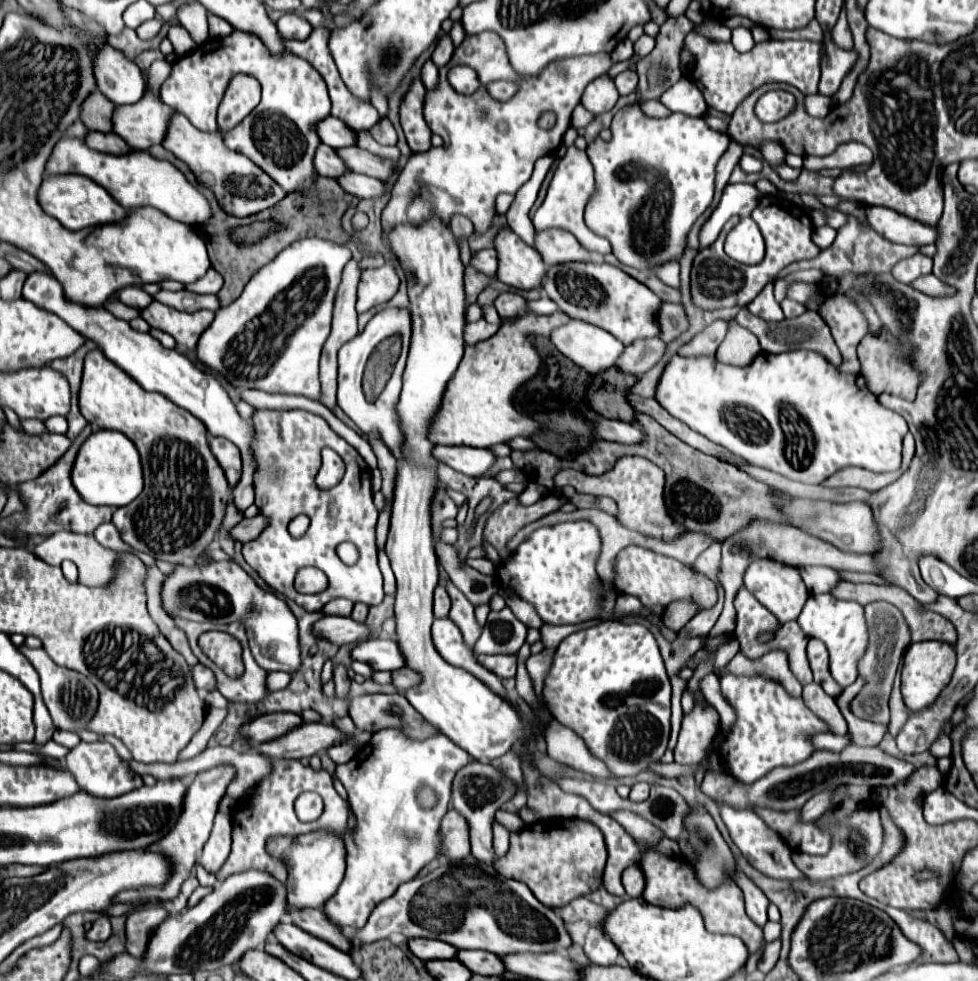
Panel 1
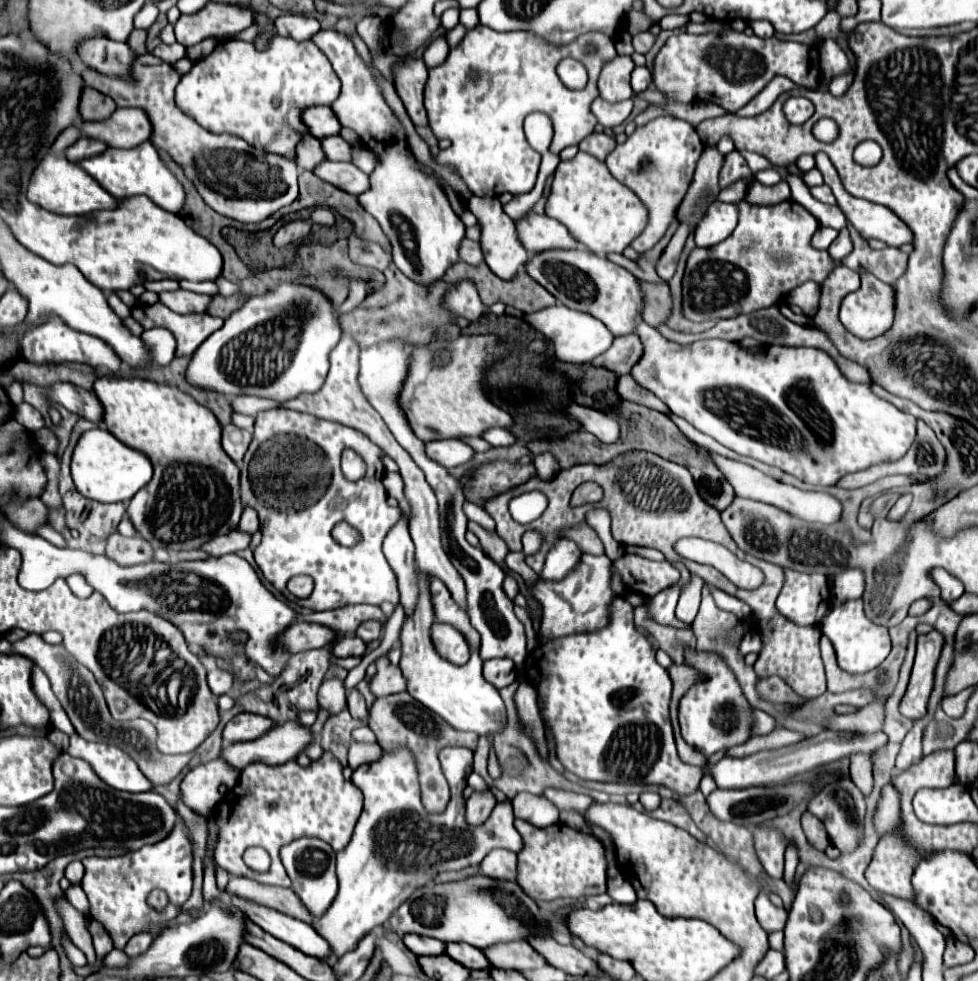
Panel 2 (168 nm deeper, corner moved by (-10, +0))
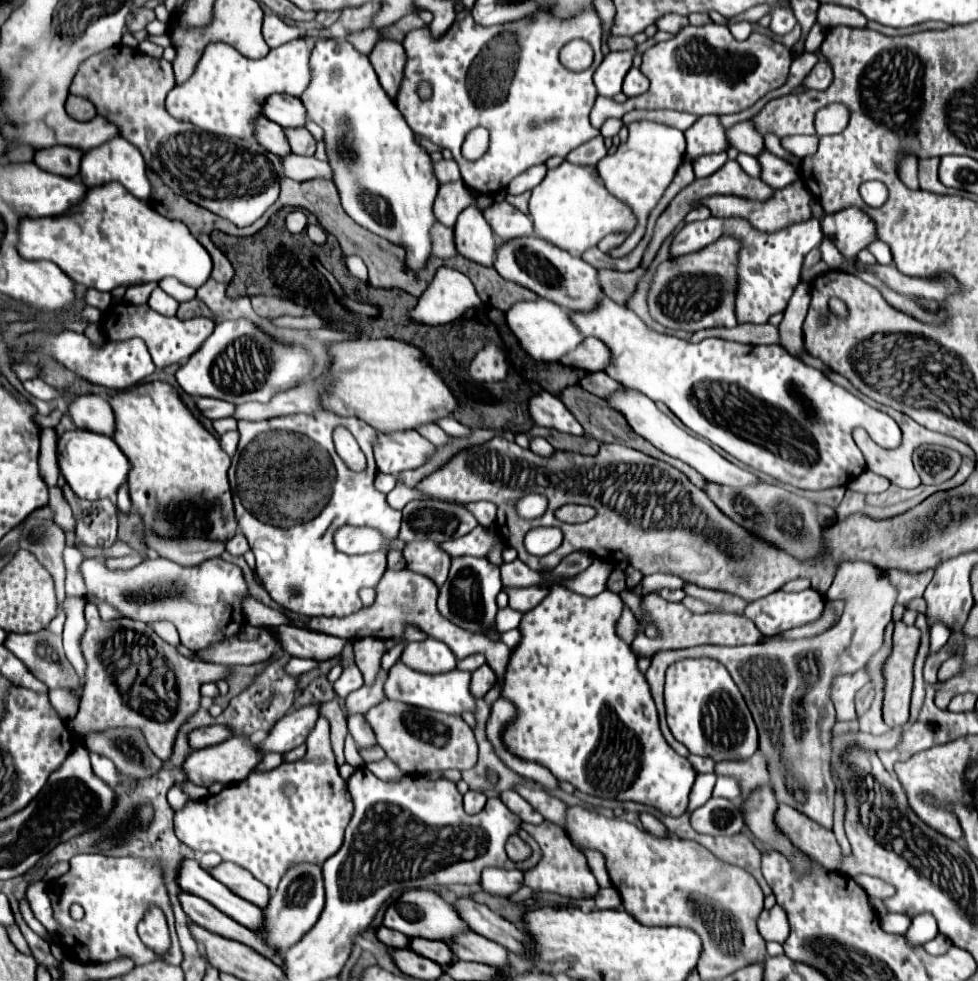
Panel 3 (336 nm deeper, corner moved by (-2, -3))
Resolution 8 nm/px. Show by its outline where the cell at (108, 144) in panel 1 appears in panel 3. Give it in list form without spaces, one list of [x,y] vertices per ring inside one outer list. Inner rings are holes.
[[[55,145],[41,149],[39,155],[35,155],[35,163],[43,169],[51,169],[51,173],[63,175],[63,177],[77,177],[79,163],[81,163],[83,151],[67,145]]]

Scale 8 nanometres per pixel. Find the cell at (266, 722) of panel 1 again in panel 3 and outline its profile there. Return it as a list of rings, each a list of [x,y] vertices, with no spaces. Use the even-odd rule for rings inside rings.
[[[209,725],[209,727],[195,729],[189,735],[189,745],[191,745],[191,749],[203,749],[203,747],[211,747],[211,745],[223,743],[231,735],[233,735],[233,731],[227,725]]]

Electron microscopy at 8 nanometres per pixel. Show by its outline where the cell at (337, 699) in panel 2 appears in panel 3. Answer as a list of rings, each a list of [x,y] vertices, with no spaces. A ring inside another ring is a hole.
[[[319,717],[307,737],[307,753],[303,759],[283,763],[271,771],[253,771],[241,783],[227,785],[217,795],[209,795],[201,801],[189,801],[175,813],[175,835],[193,851],[215,851],[223,857],[223,861],[247,869],[273,893],[289,863],[311,861],[321,865],[335,855],[343,845],[343,833],[351,821],[351,815],[353,799],[335,765],[335,755],[329,745],[329,721]]]

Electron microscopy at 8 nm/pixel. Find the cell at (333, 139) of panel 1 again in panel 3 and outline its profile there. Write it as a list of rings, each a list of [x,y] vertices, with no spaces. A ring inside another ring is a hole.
[[[271,95],[267,99],[267,107],[263,107],[263,113],[267,119],[281,127],[305,127],[307,125],[307,111],[301,99],[291,97],[291,95]]]

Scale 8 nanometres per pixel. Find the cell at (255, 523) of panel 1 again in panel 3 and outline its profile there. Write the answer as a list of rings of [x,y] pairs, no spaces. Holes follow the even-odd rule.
[[[145,533],[147,545],[151,545],[161,557],[175,561],[179,565],[201,565],[213,557],[221,557],[225,551],[223,541],[211,539],[159,539]]]

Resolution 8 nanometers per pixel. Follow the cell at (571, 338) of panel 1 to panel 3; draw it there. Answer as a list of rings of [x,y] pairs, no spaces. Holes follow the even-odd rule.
[[[537,299],[537,301],[523,301],[517,303],[511,311],[507,311],[505,315],[509,329],[515,333],[515,337],[519,339],[521,347],[535,359],[535,361],[545,361],[545,363],[559,363],[563,355],[567,355],[569,351],[573,351],[585,337],[579,331],[579,327],[575,327],[571,315],[547,301],[547,299]]]

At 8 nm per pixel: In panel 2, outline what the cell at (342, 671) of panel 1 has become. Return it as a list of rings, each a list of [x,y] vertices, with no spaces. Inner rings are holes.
[[[351,690],[351,692],[347,694],[347,704],[349,704],[349,712],[351,712],[351,716],[353,716],[355,720],[367,720],[369,710],[367,710],[367,706],[365,706],[363,696],[361,696],[357,690]]]

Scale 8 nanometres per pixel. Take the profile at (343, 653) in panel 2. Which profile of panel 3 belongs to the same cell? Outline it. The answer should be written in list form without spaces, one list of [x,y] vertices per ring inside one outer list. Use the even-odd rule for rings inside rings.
[[[273,627],[273,631],[279,631],[279,637],[283,639],[283,649],[301,659],[327,661],[339,657],[347,645],[347,639],[307,631],[301,627]]]

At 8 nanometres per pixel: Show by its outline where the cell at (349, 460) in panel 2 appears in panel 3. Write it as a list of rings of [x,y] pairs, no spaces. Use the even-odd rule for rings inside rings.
[[[337,427],[333,433],[333,441],[335,441],[335,449],[339,453],[339,457],[343,459],[343,463],[351,469],[351,471],[363,471],[365,469],[365,455],[359,449],[355,437],[345,429],[345,427]]]

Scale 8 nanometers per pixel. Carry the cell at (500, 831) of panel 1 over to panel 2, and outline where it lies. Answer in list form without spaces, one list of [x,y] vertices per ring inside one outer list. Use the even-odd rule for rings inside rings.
[[[401,748],[397,752],[383,752],[383,758],[373,764],[363,764],[353,772],[353,784],[359,786],[359,790],[365,796],[365,806],[361,812],[361,818],[355,826],[353,838],[345,850],[337,854],[337,878],[339,878],[339,892],[329,906],[329,910],[315,920],[313,930],[319,932],[331,944],[331,952],[335,952],[335,958],[341,958],[345,952],[353,950],[363,936],[367,936],[373,928],[383,926],[391,914],[421,886],[425,886],[429,880],[437,876],[437,870],[463,870],[467,866],[479,866],[481,860],[493,850],[493,848],[505,848],[511,852],[523,850],[523,840],[519,832],[513,826],[513,808],[511,802],[497,803],[487,822],[483,822],[479,828],[471,828],[465,820],[465,778],[471,772],[473,764],[473,752],[467,748],[443,748],[439,752],[439,760],[445,772],[445,778],[451,788],[451,800],[447,808],[439,814],[429,814],[421,804],[421,790],[417,780],[417,768],[413,756],[407,752],[407,748]]]

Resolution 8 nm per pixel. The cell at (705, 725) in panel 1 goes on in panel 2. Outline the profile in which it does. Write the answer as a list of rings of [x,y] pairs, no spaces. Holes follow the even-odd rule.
[[[685,648],[683,658],[687,666],[703,676],[703,680],[697,680],[679,702],[679,724],[685,742],[705,756],[711,756],[723,748],[731,748],[733,742],[735,746],[745,744],[751,738],[753,730],[753,708],[743,696],[743,690],[723,656],[717,652],[699,652]]]

